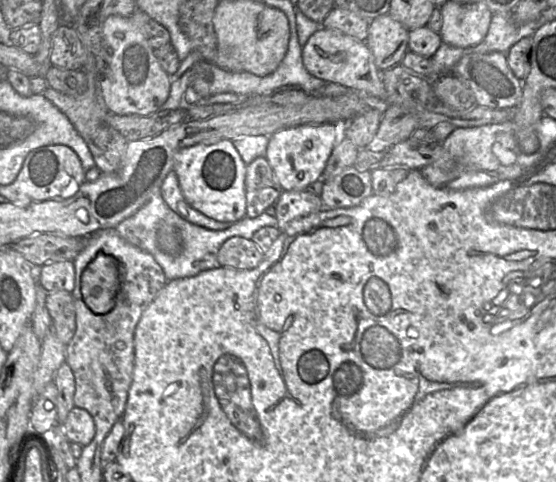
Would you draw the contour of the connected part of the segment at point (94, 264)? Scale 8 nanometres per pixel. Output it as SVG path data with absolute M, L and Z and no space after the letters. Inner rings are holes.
M100 254L92 260L81 277L84 302L95 314L106 314L115 306L120 290L120 274L114 257Z

